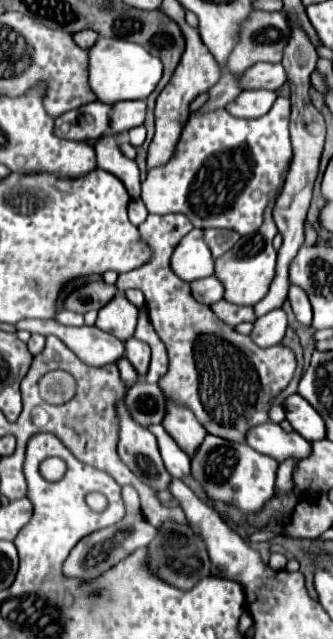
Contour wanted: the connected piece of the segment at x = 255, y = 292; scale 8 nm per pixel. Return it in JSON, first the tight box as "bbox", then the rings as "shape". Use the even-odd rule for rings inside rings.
{"bbox":[215,211,277,307],"shape":[[[269,211],[269,215],[265,215],[265,221],[263,221],[259,231],[241,237],[233,245],[233,249],[229,249],[219,259],[215,259],[215,275],[225,285],[225,297],[223,297],[225,301],[235,303],[235,305],[253,307],[255,303],[259,303],[267,295],[269,285],[271,285],[271,281],[275,277],[277,253],[275,253],[275,249],[271,245],[275,235],[277,235],[277,227],[273,223],[271,211]]]}

